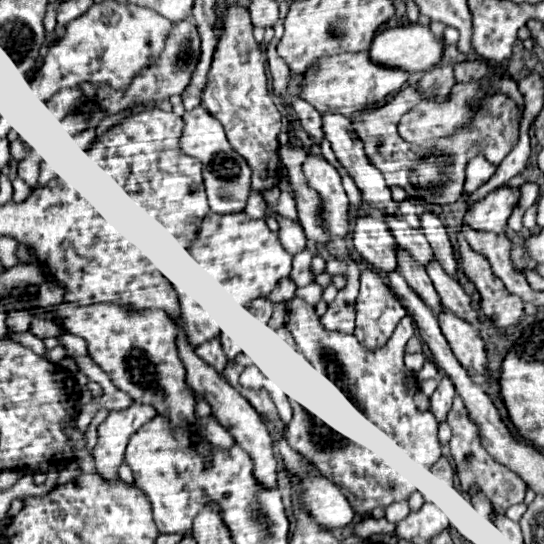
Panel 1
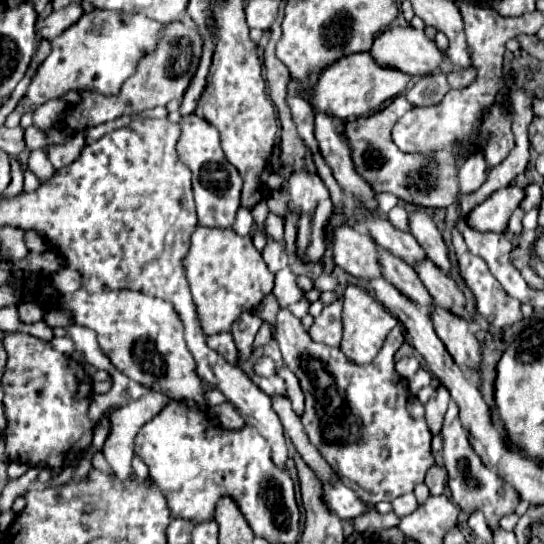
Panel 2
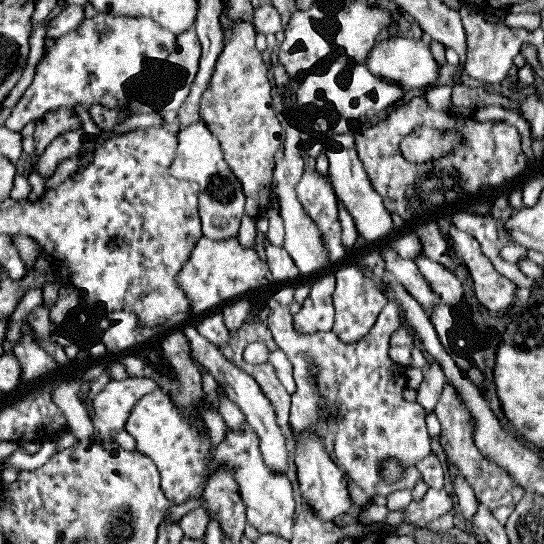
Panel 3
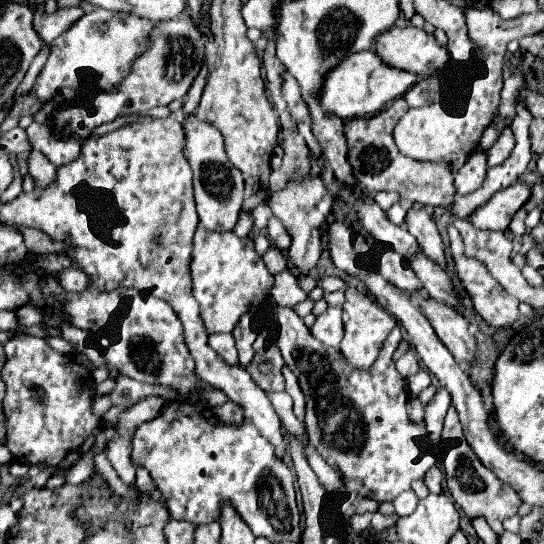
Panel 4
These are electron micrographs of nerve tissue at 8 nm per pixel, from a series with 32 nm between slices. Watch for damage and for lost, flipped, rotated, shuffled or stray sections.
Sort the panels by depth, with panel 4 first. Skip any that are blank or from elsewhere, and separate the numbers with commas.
4, 2, 1, 3

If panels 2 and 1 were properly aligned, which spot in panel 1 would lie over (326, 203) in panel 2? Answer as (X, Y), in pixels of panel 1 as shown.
(340, 190)

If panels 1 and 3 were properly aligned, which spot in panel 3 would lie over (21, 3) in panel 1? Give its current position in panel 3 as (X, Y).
(8, 21)

